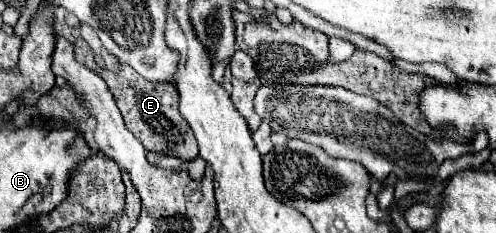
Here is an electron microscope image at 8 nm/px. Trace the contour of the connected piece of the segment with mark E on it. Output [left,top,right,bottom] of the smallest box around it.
[74,38,198,160]

